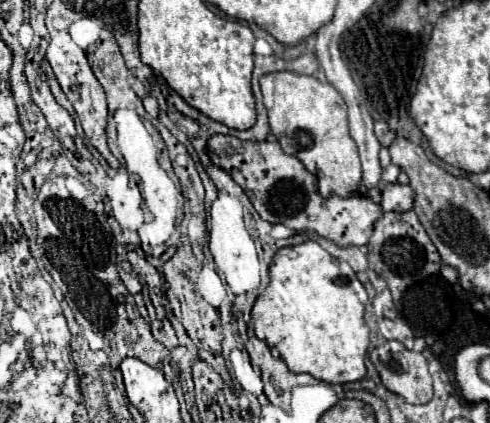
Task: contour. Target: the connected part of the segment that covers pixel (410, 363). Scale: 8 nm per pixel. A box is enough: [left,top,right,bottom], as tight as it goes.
[371,341,433,403]

